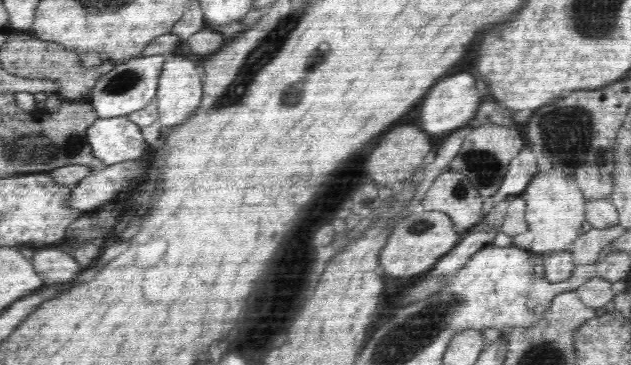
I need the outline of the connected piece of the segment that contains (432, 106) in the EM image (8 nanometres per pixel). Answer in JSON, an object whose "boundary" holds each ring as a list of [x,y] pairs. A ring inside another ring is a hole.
{"boundary":[[[467,71],[443,77],[439,79],[427,97],[423,99],[421,105],[421,129],[429,136],[453,133],[453,131],[468,125],[475,118],[479,105],[481,105],[481,95],[475,86],[475,77]]]}

